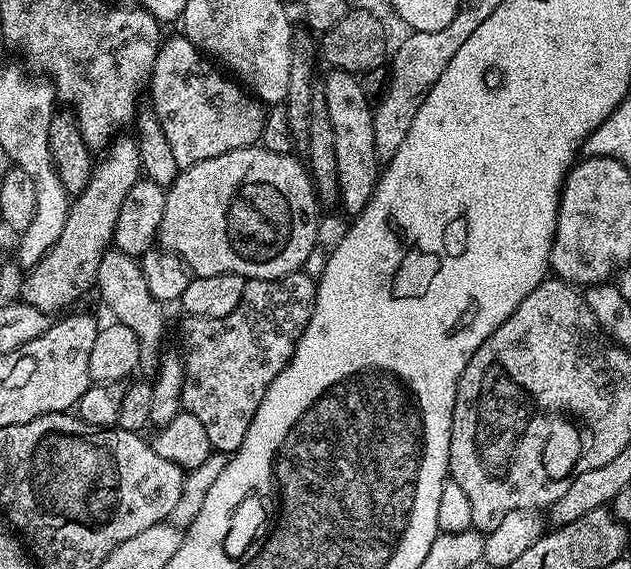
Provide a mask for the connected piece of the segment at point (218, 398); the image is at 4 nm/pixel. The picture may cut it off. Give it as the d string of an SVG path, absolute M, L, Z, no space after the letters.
M307 270L290 272L281 278L273 278L272 280L247 280L245 294L241 294L241 302L237 302L237 307L230 314L225 314L225 318L197 318L196 316L187 316L184 319L183 348L181 347L183 369L185 370L182 411L193 414L193 418L197 418L197 422L201 422L201 426L205 426L205 434L209 434L209 442L216 453L230 454L236 452L241 446L241 442L253 422L253 414L257 414L257 406L261 406L261 398L265 398L265 390L269 390L273 378L277 378L277 374L281 374L281 370L290 362L292 354L295 353L297 342L301 338L301 334L305 330L305 326L315 309L316 287L316 277L314 275L310 276Z

